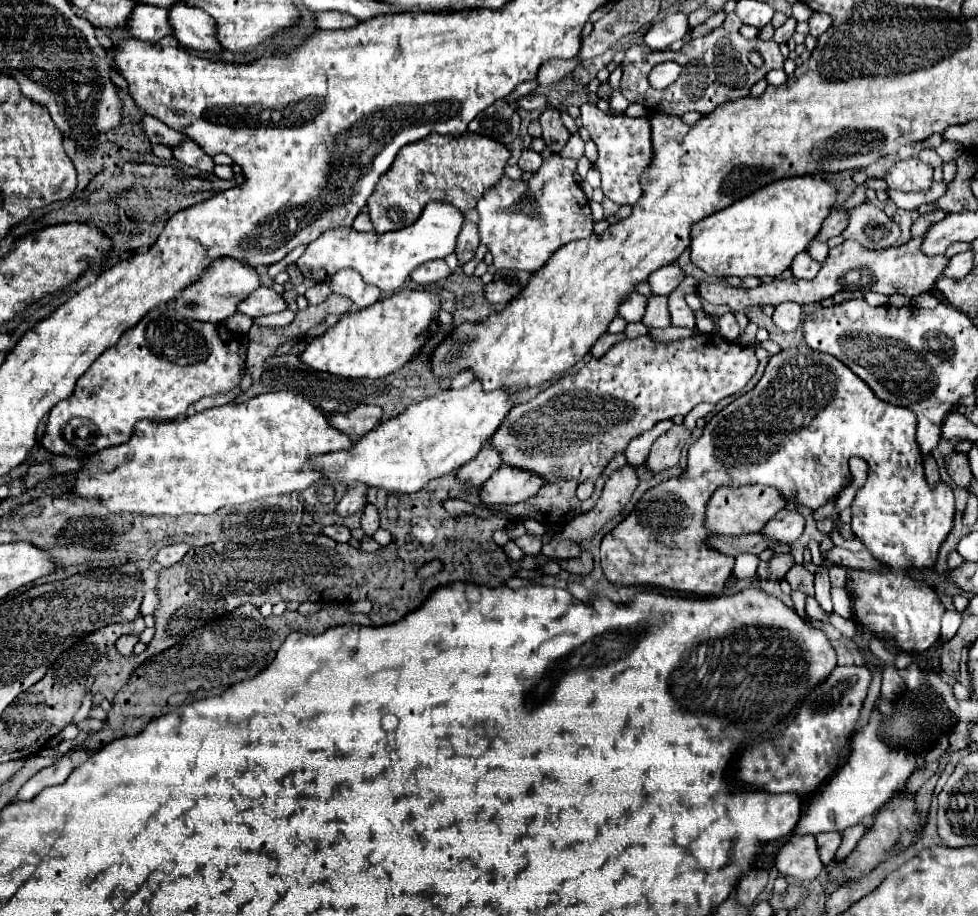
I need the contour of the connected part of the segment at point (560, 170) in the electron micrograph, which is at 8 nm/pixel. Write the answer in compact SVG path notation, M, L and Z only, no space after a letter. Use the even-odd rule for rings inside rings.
M555 153L543 161L543 167L527 181L527 189L523 179L513 181L503 175L499 183L487 189L479 199L479 239L493 255L493 265L497 269L535 273L559 247L577 239L587 239L593 233L589 201L573 179L575 167L575 159L563 159Z

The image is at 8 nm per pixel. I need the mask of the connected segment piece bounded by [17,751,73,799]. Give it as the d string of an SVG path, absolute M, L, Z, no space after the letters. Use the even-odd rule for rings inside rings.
M69 751L69 753L65 753L63 757L59 757L53 765L41 769L37 775L33 775L33 777L19 789L17 799L31 799L31 797L35 797L35 795L37 795L41 789L45 789L45 787L65 783L67 777L71 775L71 771L73 771L73 761L71 761L71 751Z

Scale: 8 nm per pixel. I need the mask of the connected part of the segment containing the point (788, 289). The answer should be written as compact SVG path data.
M911 239L909 243L901 247L889 247L883 251L871 251L865 249L857 241L843 241L843 245L831 247L829 255L817 273L815 279L811 281L801 281L797 277L791 279L777 279L773 283L763 283L755 289L745 289L745 287L731 287L723 283L699 283L699 295L713 303L713 305L729 305L731 311L745 313L747 307L763 307L763 305L781 305L785 301L793 301L799 305L823 301L827 297L833 297L837 291L851 289L851 293L865 293L865 291L875 291L883 295L905 295L905 297L917 297L933 287L933 283L943 275L943 269L947 265L947 257L927 257L919 251L921 239Z

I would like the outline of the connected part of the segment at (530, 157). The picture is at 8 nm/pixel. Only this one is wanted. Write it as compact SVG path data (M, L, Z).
M523 149L521 159L519 159L519 167L523 171L537 171L541 167L541 155L533 149Z

